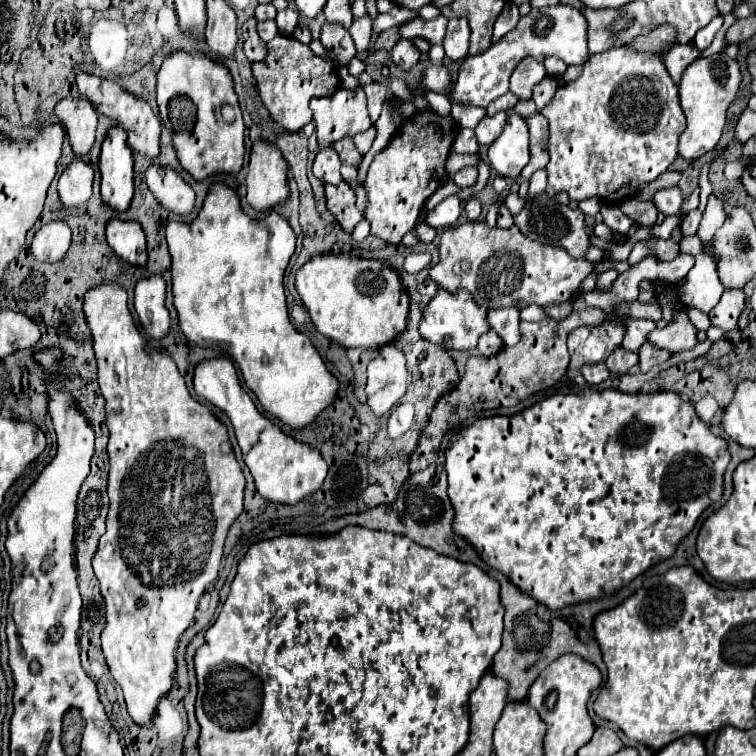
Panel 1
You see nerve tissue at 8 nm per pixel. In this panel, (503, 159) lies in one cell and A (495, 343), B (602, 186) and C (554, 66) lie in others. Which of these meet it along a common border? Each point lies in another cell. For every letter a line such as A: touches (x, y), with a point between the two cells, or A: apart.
A: apart
B: apart
C: apart

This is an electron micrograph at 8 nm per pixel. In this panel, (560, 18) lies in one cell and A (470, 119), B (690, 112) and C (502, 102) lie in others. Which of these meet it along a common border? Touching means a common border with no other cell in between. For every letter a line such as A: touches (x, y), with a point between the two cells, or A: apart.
A: touches (475, 105)
B: apart
C: touches (496, 98)

